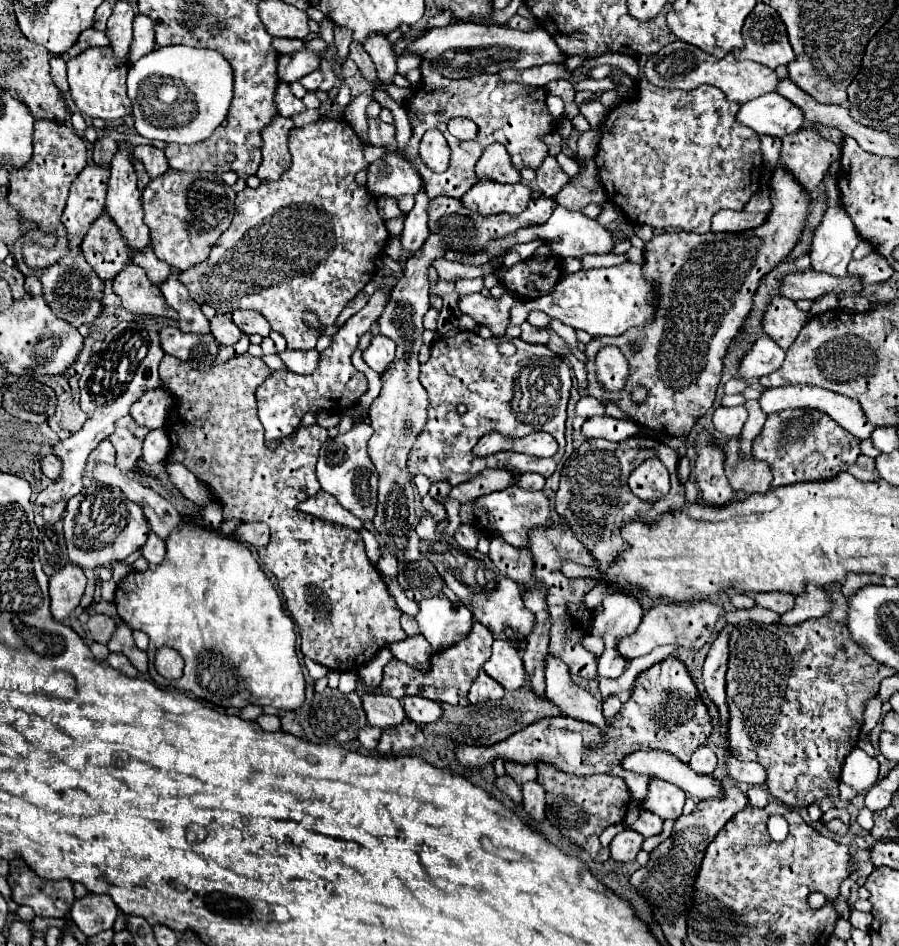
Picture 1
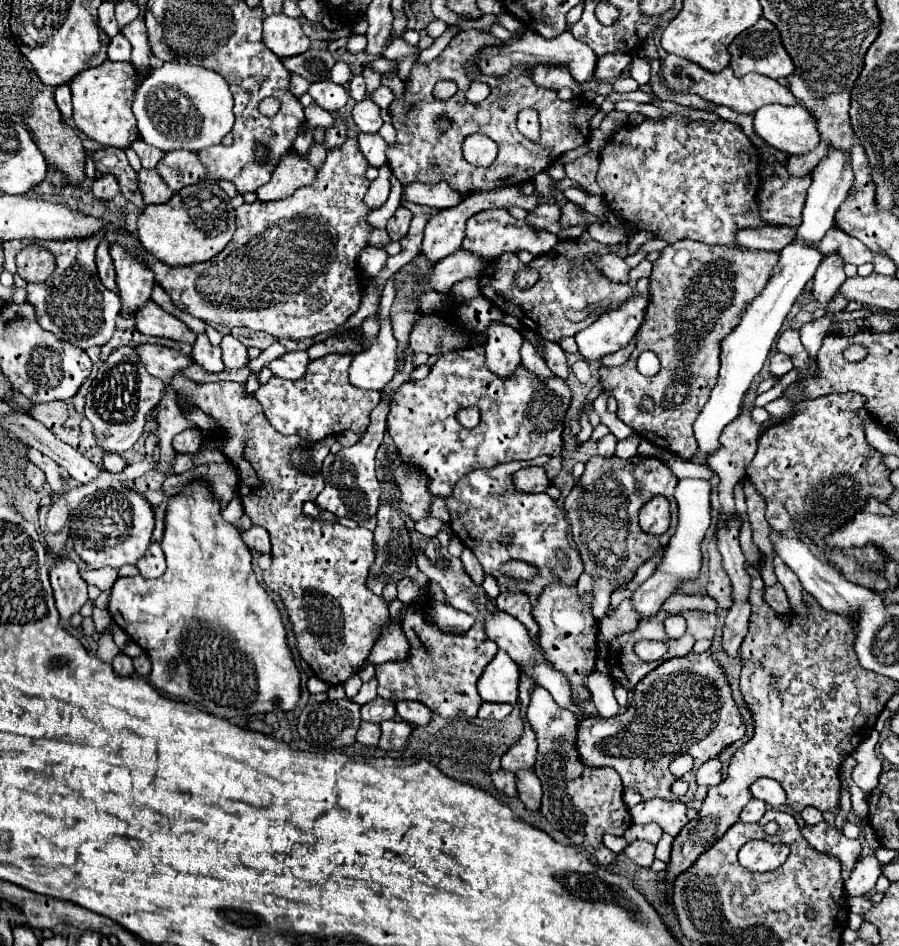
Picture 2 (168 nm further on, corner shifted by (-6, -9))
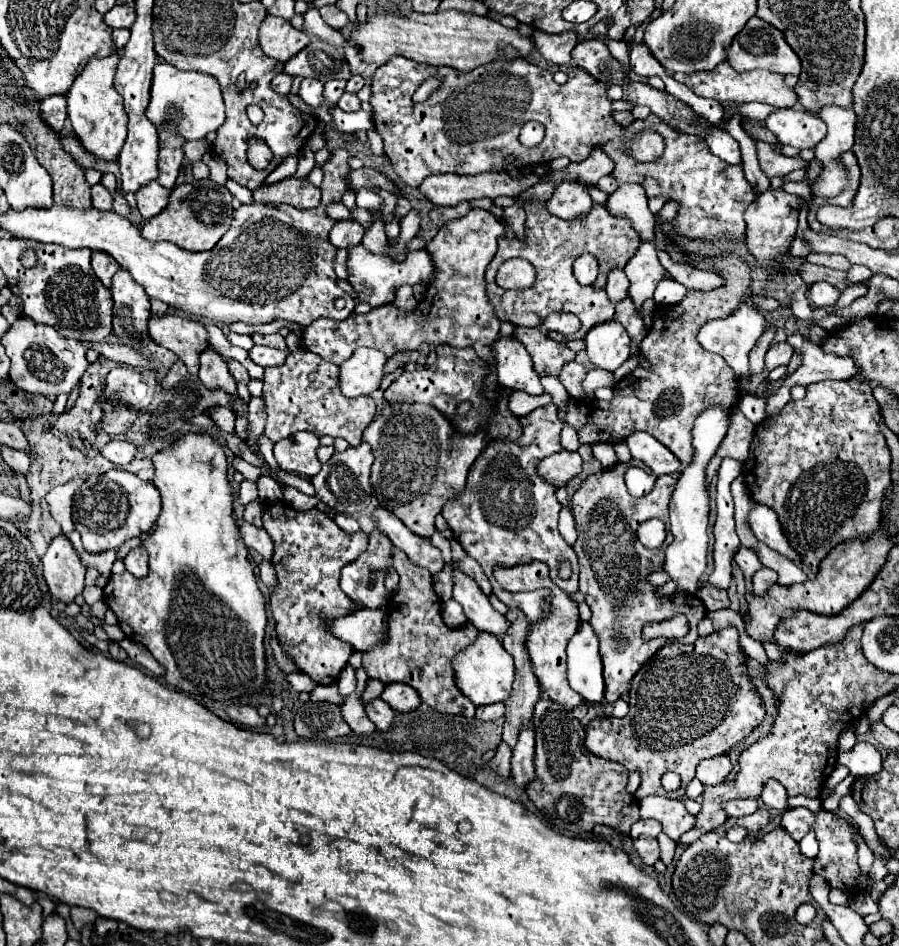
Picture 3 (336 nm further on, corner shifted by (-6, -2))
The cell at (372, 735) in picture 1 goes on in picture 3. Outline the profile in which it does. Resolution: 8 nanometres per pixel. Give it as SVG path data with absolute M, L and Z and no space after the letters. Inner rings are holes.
M357 668L355 676L357 676L357 688L343 700L341 714L343 714L343 720L351 726L351 730L355 734L371 734L375 730L375 724L367 718L365 708L361 706L361 694L365 690L367 674L363 668Z

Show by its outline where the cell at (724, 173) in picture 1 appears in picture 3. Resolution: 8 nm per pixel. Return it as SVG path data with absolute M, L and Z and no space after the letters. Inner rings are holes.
M647 116L645 120L635 120L631 126L627 126L627 134L635 136L643 130L655 130L665 138L665 154L657 162L641 164L633 160L627 154L609 154L609 158L615 162L613 176L619 180L619 184L639 184L645 188L647 196L659 196L667 194L669 198L681 202L681 208L675 216L675 228L679 234L691 236L691 238L729 238L737 240L745 236L745 220L743 212L747 206L757 198L755 190L743 176L741 164L727 164L715 154L711 154L709 146L697 138L697 136L685 136L669 128L665 122L661 122L657 116Z

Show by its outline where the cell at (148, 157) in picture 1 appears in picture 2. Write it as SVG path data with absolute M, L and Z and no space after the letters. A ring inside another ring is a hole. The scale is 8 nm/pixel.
M141 169L139 171L139 189L143 193L143 199L147 205L167 203L173 197L173 191L163 181L157 169Z

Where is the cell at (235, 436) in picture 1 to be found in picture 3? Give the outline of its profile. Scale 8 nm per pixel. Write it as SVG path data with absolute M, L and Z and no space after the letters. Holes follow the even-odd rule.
M265 504L263 526L275 542L273 566L277 572L277 586L271 592L271 614L277 622L277 638L283 652L295 662L297 670L307 674L315 684L333 684L347 664L353 648L333 634L321 622L323 614L345 616L359 610L341 590L341 568L355 562L367 550L367 536L363 532L347 534L321 510L297 512L291 506Z

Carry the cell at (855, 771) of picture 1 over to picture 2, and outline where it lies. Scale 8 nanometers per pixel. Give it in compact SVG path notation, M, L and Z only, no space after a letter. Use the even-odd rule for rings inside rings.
M877 731L869 735L869 739L873 741L863 741L857 751L853 751L853 757L857 761L857 767L853 769L853 781L865 791L871 793L877 783L879 783L879 775L881 775L881 761L875 755L875 745L877 745Z

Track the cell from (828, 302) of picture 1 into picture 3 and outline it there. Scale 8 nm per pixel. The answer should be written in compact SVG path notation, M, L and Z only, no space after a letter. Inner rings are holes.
M815 282L809 290L809 302L817 308L833 306L839 300L839 296L841 296L841 290L829 282Z

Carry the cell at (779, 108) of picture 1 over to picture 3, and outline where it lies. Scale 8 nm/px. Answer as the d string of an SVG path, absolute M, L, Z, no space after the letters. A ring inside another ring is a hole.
M781 108L773 112L765 126L777 136L781 144L793 146L797 150L815 148L827 134L827 126L821 118L809 114L807 110Z

